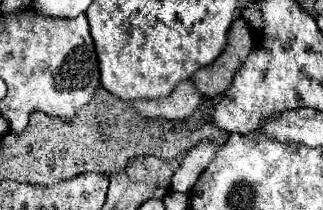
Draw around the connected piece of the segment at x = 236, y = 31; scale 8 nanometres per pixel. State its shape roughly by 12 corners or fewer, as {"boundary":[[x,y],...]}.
{"boundary":[[234,19],[228,43],[192,81],[210,99],[230,87],[254,41],[248,23]]}

